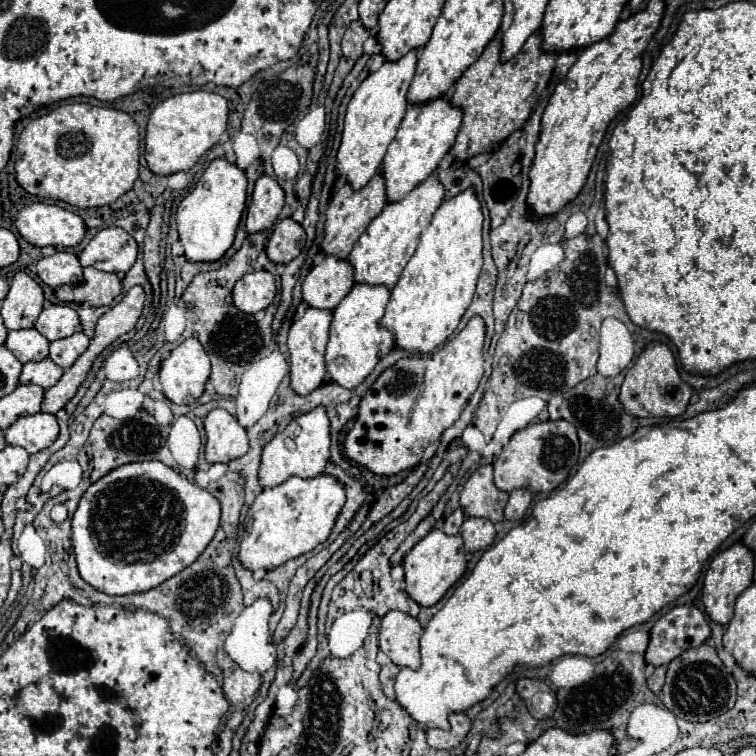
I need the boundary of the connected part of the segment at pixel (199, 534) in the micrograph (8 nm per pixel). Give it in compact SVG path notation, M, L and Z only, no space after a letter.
M159 460L131 462L113 468L87 488L73 514L71 540L79 574L87 584L105 594L119 596L147 592L199 558L219 528L219 516L221 506L213 494L189 482L185 476Z

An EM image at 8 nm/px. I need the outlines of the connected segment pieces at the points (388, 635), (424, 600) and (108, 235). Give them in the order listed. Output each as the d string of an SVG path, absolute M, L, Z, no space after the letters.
M391 610L381 620L379 648L393 660L397 666L419 668L419 638L423 628L417 618L411 618L405 612Z
M431 530L427 536L423 536L403 558L405 568L405 588L407 594L419 604L419 606L433 606L437 604L445 592L465 574L467 560L465 560L465 548L461 536L449 536L441 530Z
M111 226L99 230L79 254L81 266L93 266L103 272L127 272L137 258L137 242L123 228Z

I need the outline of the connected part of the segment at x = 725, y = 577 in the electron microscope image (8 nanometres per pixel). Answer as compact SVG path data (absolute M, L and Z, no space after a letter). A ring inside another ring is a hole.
M741 542L733 544L731 548L719 552L711 564L709 564L709 570L705 574L705 586L703 586L703 606L707 606L707 614L713 622L721 624L721 626L727 626L727 622L731 620L733 616L733 606L735 606L735 598L747 588L751 586L753 582L753 552L743 546ZM705 596L707 596L707 602L705 602Z

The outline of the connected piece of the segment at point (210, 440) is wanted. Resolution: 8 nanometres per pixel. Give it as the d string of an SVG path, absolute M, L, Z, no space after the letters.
M215 408L205 418L205 460L215 462L231 462L243 456L249 448L245 428L223 408Z

